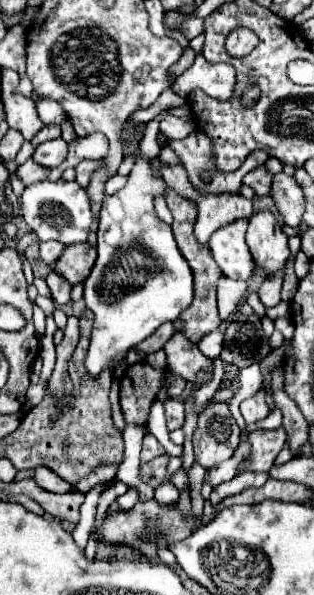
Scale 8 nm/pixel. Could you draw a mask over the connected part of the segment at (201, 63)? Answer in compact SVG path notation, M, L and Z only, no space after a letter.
M199 52L195 62L181 76L177 76L173 92L187 98L191 90L201 88L217 100L227 100L233 96L235 80L236 71L231 64L209 64L203 52Z

